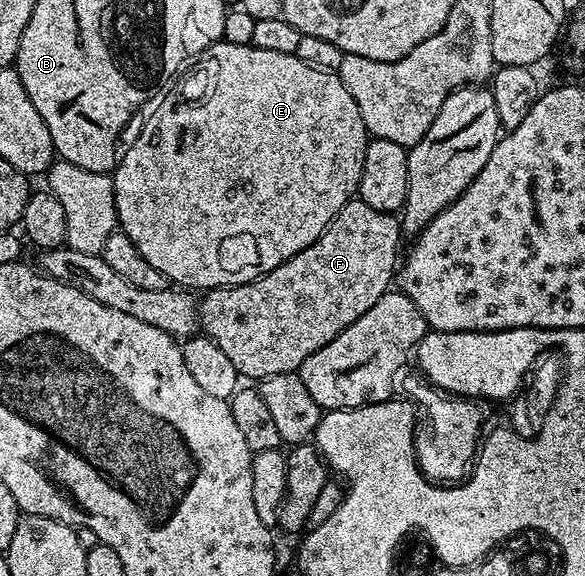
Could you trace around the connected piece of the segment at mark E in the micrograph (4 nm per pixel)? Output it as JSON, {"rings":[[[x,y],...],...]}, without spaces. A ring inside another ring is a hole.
{"rings":[[[248,42],[225,43],[212,44],[192,61],[188,70],[176,77],[172,87],[156,101],[157,109],[146,118],[133,145],[120,153],[117,167],[111,173],[120,231],[125,232],[131,242],[135,242],[135,250],[139,250],[139,254],[143,254],[143,258],[147,258],[147,262],[159,270],[159,274],[167,274],[170,285],[181,290],[208,290],[229,288],[232,284],[249,284],[275,270],[275,266],[287,262],[295,254],[307,250],[311,242],[321,237],[335,214],[339,214],[339,210],[343,210],[343,206],[357,196],[359,178],[363,174],[363,158],[371,139],[363,122],[363,114],[359,114],[359,106],[355,106],[355,98],[347,94],[347,86],[343,86],[336,72],[315,70],[295,54],[259,50]]]}

